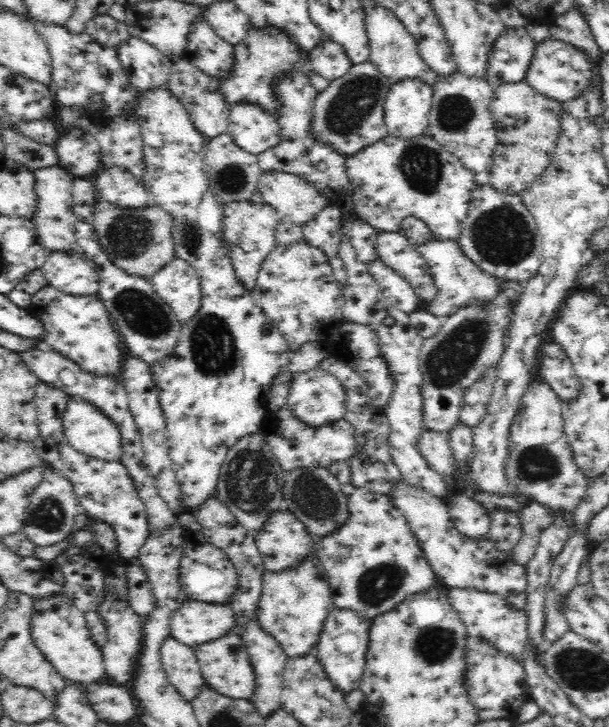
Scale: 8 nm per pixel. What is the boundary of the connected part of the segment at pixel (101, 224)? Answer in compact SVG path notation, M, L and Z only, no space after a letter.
M107 200L95 201L90 222L108 260L128 275L150 279L175 257L172 215L154 204L141 209L122 209Z

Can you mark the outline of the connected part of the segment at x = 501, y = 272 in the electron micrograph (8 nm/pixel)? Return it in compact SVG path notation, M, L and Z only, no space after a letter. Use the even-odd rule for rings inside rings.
M489 184L478 186L471 195L471 205L458 238L464 255L480 270L503 281L517 280L523 284L530 280L538 272L544 249L535 218L520 200L521 196L496 192Z

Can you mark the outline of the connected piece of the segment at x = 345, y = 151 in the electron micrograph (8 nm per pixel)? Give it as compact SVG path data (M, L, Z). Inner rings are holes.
M368 60L354 66L354 80L342 86L328 86L318 93L314 106L312 133L348 158L389 136L383 118L386 95L393 82Z

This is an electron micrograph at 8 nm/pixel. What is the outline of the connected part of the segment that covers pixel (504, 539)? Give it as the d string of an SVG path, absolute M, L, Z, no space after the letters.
M498 511L491 514L491 523L487 538L502 552L511 550L522 538L522 523L514 511Z

